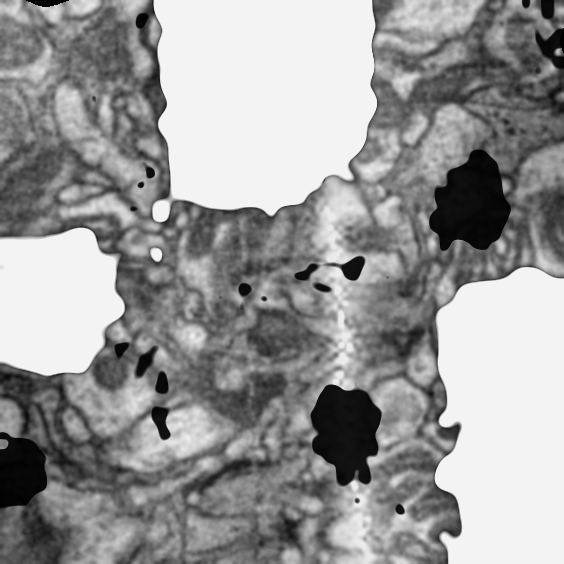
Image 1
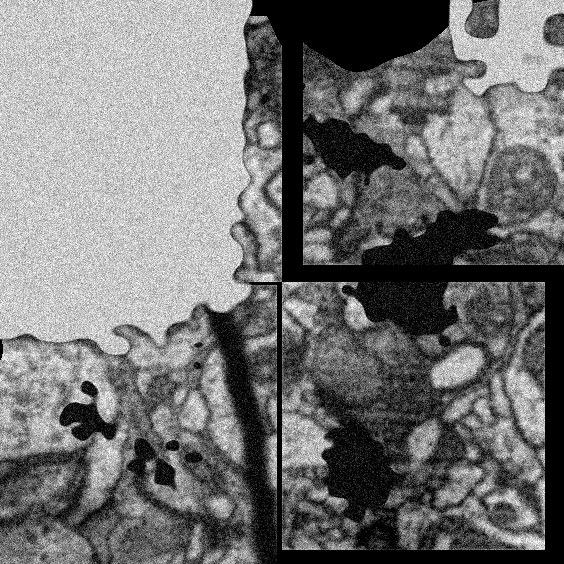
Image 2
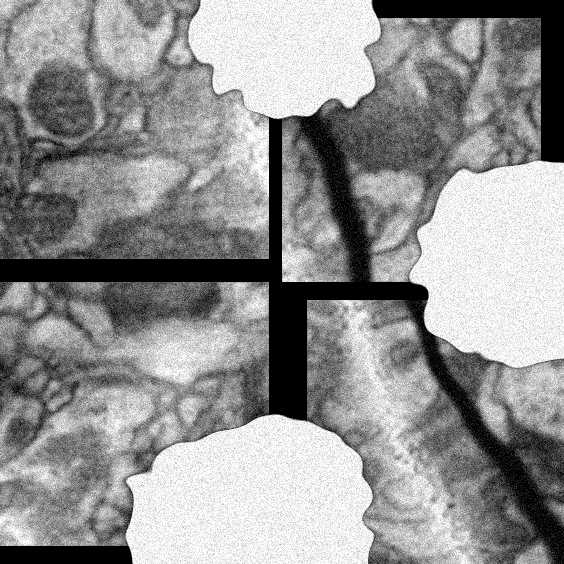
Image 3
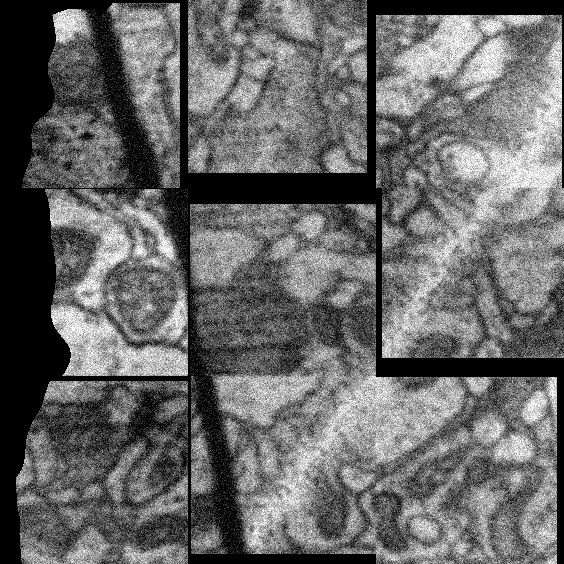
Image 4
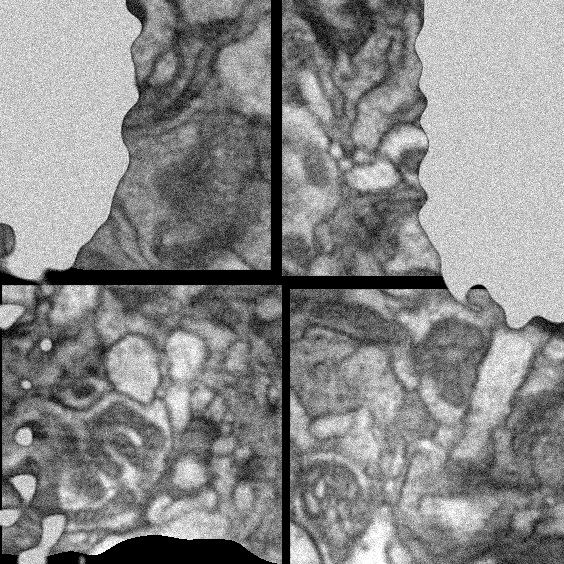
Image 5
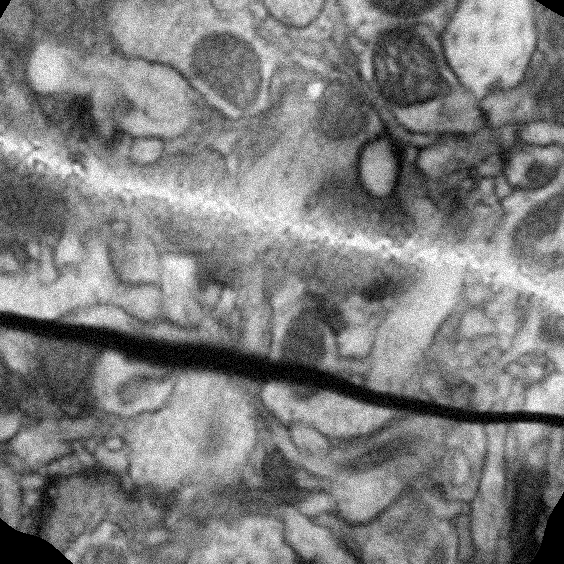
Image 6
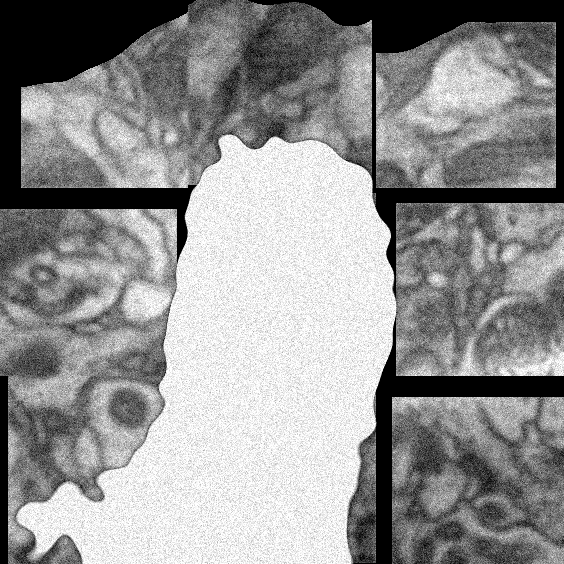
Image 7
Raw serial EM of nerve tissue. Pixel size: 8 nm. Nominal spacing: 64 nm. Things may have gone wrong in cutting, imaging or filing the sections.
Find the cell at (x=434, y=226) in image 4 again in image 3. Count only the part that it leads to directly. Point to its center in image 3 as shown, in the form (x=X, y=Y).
(x=328, y=232)

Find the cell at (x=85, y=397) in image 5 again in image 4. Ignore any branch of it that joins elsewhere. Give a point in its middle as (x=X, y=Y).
(x=151, y=475)

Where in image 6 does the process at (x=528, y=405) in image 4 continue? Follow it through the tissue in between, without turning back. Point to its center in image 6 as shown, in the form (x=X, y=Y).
(x=314, y=504)

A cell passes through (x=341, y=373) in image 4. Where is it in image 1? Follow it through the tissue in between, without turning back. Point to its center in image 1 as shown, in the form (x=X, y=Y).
(x=191, y=337)

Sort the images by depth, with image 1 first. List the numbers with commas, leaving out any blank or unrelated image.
1, 5, 7, 2, 6, 3, 4

